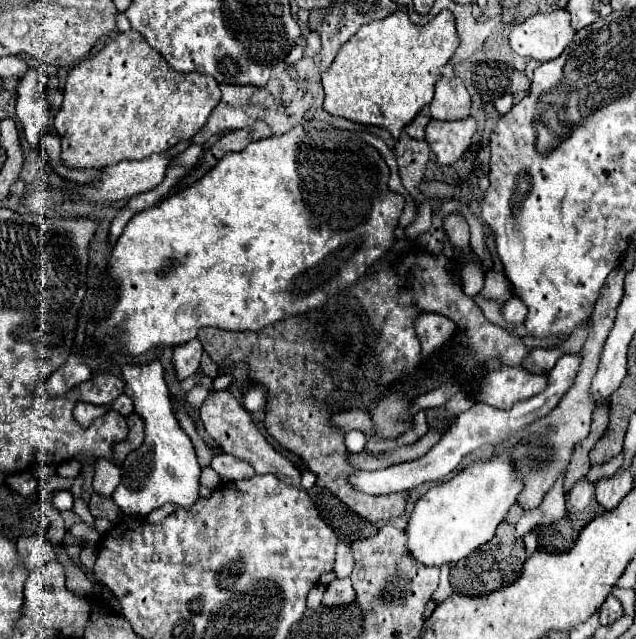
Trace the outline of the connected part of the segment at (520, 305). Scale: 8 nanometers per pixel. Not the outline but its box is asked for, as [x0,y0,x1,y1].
[502,296,526,324]

